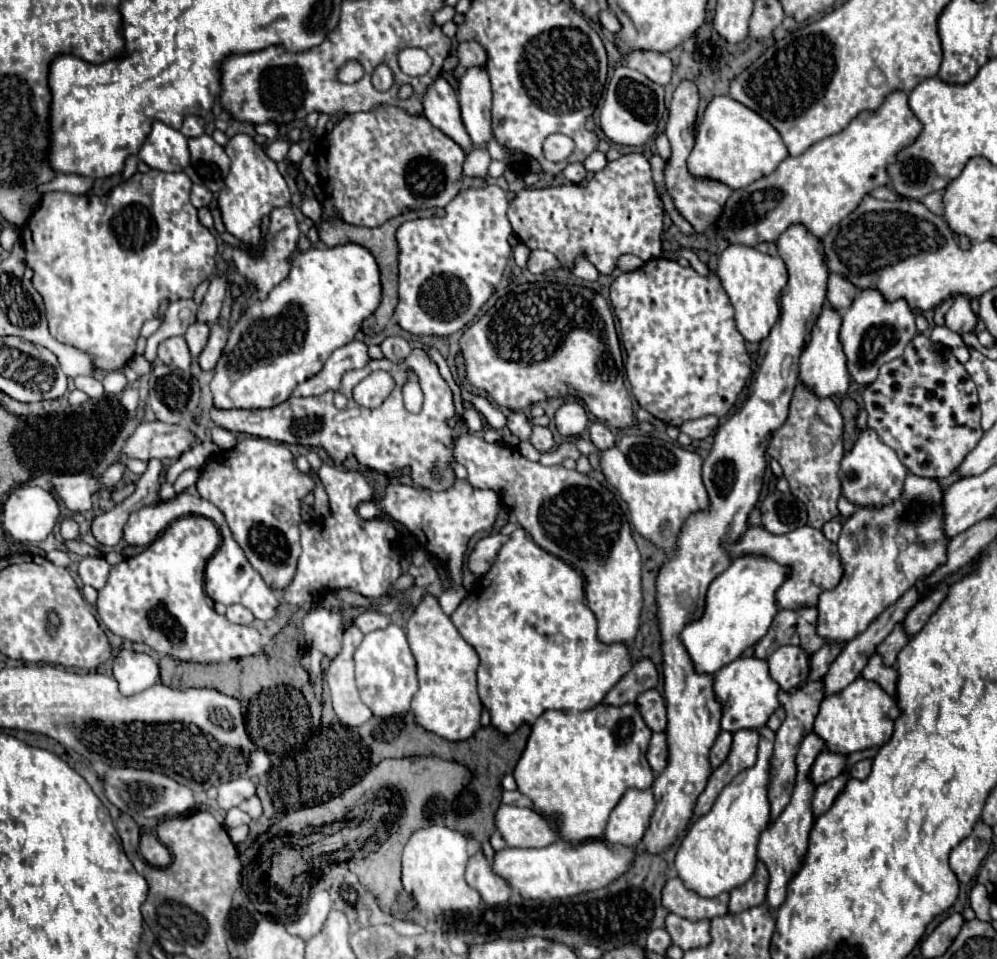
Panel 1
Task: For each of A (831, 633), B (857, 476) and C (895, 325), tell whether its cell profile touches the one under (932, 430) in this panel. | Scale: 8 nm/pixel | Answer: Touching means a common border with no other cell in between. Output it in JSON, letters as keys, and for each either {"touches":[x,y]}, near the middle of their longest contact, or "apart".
{"A":{"touches":[925,477]},"B":{"touches":[891,448]},"C":{"touches":[890,360]}}

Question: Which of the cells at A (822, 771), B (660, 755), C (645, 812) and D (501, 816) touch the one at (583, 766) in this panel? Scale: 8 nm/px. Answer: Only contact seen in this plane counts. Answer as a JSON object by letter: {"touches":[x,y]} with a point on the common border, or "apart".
{"A":"apart","B":{"touches":[646,758]},"C":{"touches":[618,802]},"D":{"touches":[547,820]}}

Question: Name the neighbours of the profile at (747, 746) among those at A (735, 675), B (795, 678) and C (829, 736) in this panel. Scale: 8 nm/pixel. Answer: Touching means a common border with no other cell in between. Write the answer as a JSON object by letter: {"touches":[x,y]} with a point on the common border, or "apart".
{"A":{"touches":[745,728]},"B":"apart","C":"apart"}

